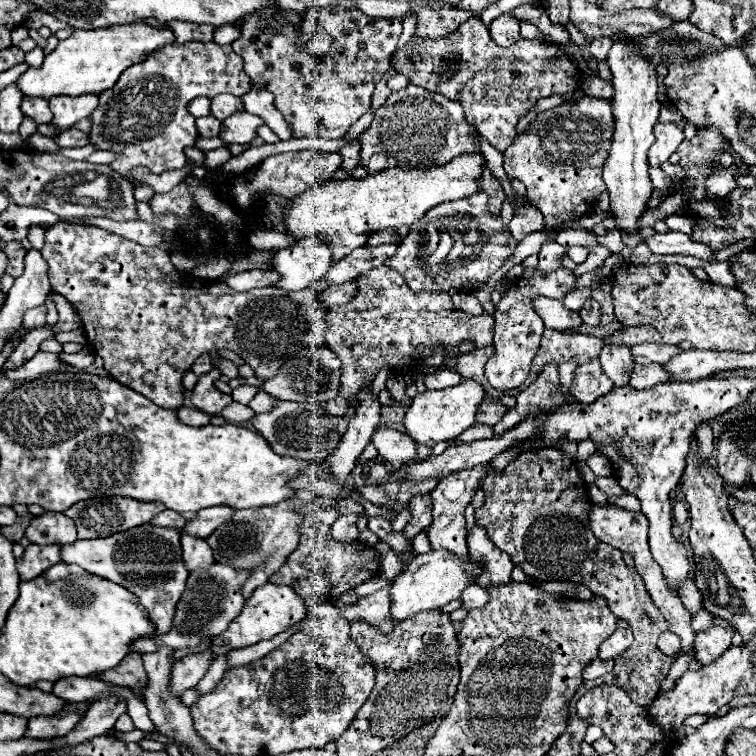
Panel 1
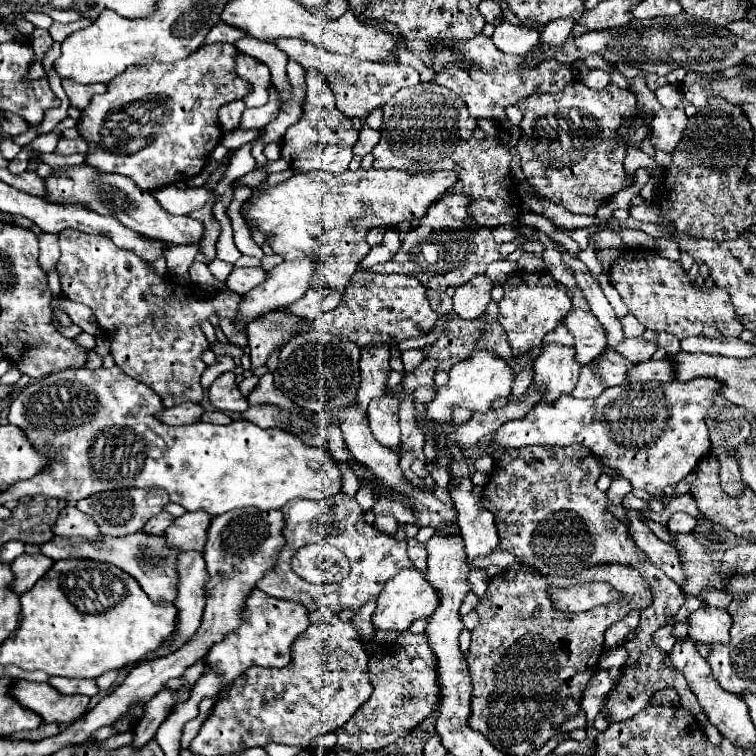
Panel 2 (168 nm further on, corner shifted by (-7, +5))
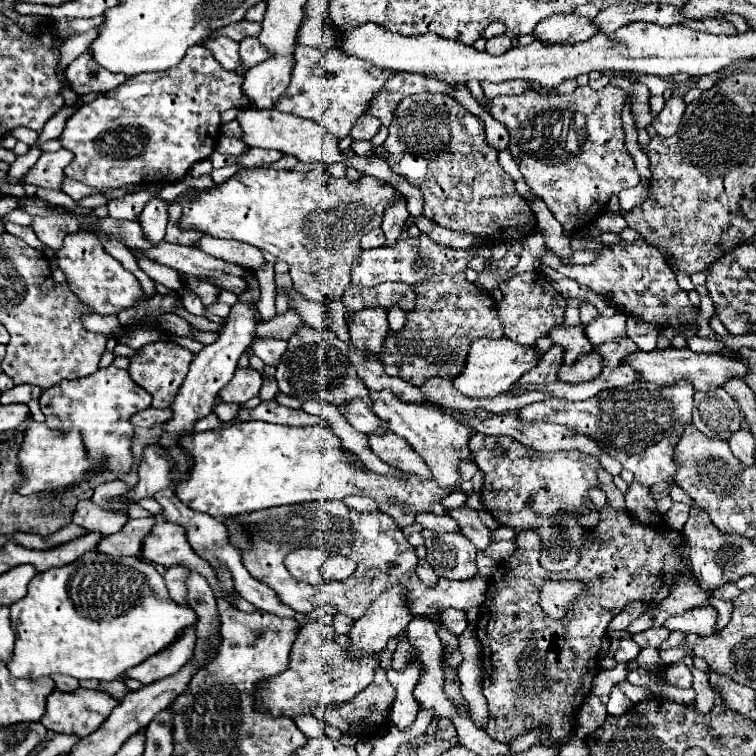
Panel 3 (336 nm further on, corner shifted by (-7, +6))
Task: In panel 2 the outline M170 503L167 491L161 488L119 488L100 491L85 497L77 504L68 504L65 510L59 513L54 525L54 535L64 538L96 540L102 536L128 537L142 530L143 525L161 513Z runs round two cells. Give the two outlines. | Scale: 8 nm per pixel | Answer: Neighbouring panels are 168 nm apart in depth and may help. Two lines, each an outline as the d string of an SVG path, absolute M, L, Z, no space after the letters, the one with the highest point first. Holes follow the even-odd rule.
M119 488L108 491L100 491L77 501L77 509L91 516L95 523L99 524L100 536L128 537L142 530L143 525L161 513L170 503L167 491L161 488Z
M68 504L65 510L59 513L59 518L54 525L54 535L64 538L90 539L100 538L100 527L87 513L77 509L76 504Z

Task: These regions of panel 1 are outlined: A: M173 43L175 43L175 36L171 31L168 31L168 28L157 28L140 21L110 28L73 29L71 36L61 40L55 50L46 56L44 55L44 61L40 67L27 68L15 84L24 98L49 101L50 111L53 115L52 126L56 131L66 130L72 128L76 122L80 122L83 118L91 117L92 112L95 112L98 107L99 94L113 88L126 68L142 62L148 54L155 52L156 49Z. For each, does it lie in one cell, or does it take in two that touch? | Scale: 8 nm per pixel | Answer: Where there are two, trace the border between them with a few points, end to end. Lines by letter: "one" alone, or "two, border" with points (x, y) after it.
A: two, border (98, 95), (54, 95), (48, 100)

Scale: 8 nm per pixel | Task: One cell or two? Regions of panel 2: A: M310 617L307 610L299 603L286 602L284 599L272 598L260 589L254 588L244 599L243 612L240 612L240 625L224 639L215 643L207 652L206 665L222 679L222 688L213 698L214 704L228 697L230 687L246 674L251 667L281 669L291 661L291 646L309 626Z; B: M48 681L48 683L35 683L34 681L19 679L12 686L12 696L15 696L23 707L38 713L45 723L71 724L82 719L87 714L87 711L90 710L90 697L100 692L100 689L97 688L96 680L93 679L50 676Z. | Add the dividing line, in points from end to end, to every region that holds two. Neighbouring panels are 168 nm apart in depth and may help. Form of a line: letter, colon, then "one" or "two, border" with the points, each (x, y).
A: one
B: two, border (48, 683), (60, 692), (86, 694), (89, 697)

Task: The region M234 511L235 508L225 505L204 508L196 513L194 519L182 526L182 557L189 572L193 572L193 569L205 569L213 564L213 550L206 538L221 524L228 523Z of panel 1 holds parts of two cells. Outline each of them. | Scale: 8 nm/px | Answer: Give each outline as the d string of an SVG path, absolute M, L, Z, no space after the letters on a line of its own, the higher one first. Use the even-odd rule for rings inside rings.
M225 505L204 508L196 513L194 519L187 521L182 526L182 530L183 532L191 533L193 536L206 539L221 524L228 523L234 511L235 508Z
M182 530L180 542L183 551L182 557L184 557L189 572L193 572L193 569L205 569L209 564L213 564L213 550L205 538L193 536L191 533Z

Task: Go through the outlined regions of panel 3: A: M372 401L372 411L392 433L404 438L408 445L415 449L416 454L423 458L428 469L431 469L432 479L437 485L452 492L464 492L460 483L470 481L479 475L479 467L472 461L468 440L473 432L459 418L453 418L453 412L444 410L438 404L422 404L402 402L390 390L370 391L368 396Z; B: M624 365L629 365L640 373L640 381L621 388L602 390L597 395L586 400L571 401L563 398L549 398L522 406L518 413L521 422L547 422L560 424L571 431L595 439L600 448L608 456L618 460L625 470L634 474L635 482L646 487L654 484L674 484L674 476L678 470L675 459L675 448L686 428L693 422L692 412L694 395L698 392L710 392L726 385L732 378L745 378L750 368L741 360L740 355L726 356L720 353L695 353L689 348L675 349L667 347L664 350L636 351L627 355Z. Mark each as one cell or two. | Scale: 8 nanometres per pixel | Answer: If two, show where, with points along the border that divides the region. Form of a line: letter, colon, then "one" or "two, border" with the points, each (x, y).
A: two, border (472, 461), (462, 461), (458, 465), (459, 478), (457, 481), (459, 483)
B: two, border (640, 381), (644, 380), (659, 385), (666, 385), (680, 379), (686, 379), (696, 390)

